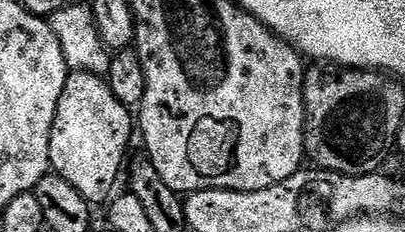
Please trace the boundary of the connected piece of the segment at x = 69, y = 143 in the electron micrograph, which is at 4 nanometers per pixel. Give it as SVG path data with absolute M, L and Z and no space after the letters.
M71 71L67 84L63 86L51 130L51 171L65 177L65 181L69 181L69 185L73 185L73 189L77 189L88 203L106 204L116 190L115 182L127 155L131 131L133 135L132 112L113 97L106 78L84 71Z

